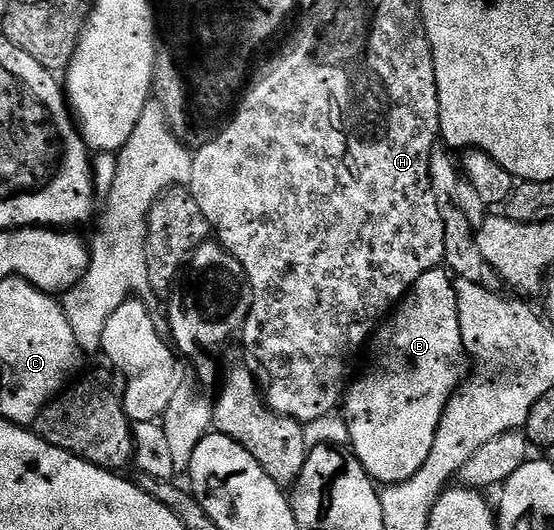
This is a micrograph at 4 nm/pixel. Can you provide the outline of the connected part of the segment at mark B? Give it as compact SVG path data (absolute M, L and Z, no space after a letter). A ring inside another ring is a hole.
M445 269L424 272L424 276L420 276L420 280L412 284L389 321L373 335L374 359L371 360L366 374L349 383L348 393L344 398L344 417L352 446L370 477L383 487L401 487L402 483L414 478L422 466L427 465L428 459L434 454L438 421L442 419L450 397L459 389L458 365L462 358L464 362L464 347L454 284L455 279Z

